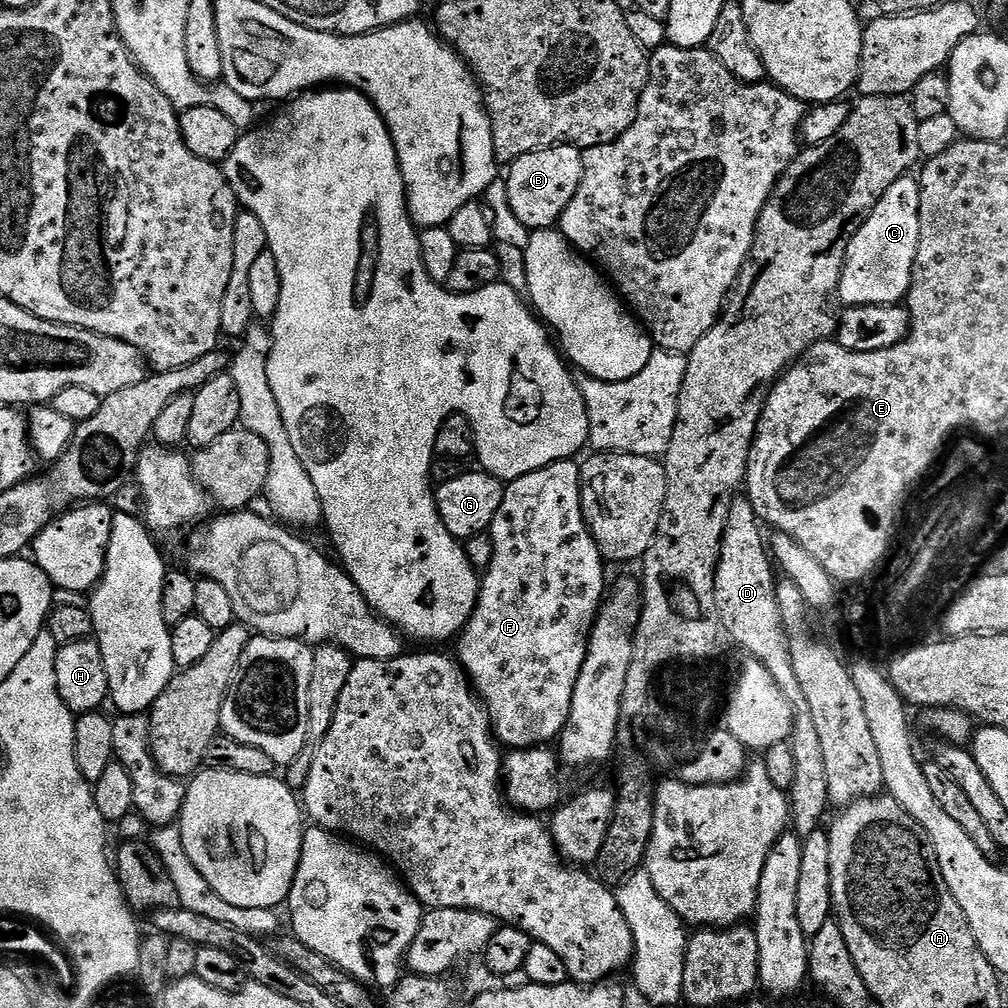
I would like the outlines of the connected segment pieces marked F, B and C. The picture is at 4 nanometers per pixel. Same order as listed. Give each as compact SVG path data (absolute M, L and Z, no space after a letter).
M575 459L559 460L550 466L546 466L542 470L534 470L530 474L526 474L517 480L509 479L504 490L502 506L498 508L498 514L494 516L490 535L492 538L492 561L488 568L483 569L482 579L480 582L480 597L476 603L474 614L470 619L468 619L468 624L458 637L458 643L460 643L460 656L458 655L458 663L460 667L463 668L465 674L468 675L471 687L474 689L476 695L480 697L484 707L487 708L488 719L492 722L493 733L501 745L507 746L507 744L509 744L507 747L512 750L518 748L539 748L541 746L548 746L551 745L557 737L559 737L560 733L563 732L566 725L568 725L568 719L570 718L570 706L572 705L572 699L574 698L574 686L578 682L578 674L586 662L586 654L588 653L588 637L592 634L597 615L602 607L602 601L606 596L606 588L604 592L604 567L606 567L606 561L604 559L604 555L600 552L600 547L598 547L594 542L592 532L588 529L588 523L584 521L584 507L582 506L582 498L580 497L580 464L577 463Z
M557 144L555 148L543 148L507 165L506 183L510 194L510 206L518 222L530 230L551 228L559 225L560 216L570 206L584 173L584 154L571 144Z
M915 175L900 176L886 194L874 206L870 218L854 234L846 250L844 269L840 279L838 300L844 306L882 306L883 304L900 304L912 288L912 271L918 254L920 237L920 181Z

